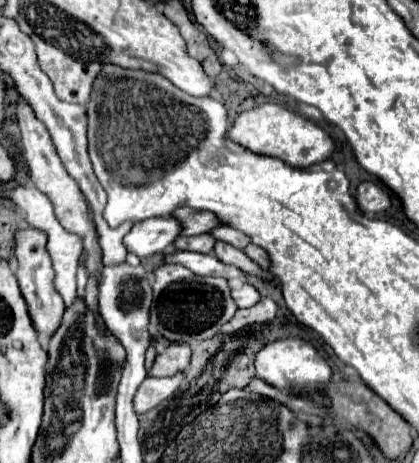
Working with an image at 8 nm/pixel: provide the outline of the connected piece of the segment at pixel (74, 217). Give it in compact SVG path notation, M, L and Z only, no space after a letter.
M24 99L18 101L18 125L20 125L20 131L22 131L22 147L24 147L24 159L26 159L28 167L30 167L30 179L52 201L54 213L56 213L56 219L60 221L60 225L68 233L74 233L74 235L78 235L82 239L82 249L86 253L84 267L88 271L88 277L94 277L96 281L100 281L102 267L104 267L102 265L102 251L100 251L100 245L98 245L96 225L94 225L94 221L90 217L90 211L88 211L88 203L86 203L82 191L78 189L76 181L66 173L60 157L56 155L46 127L34 117L30 105Z

